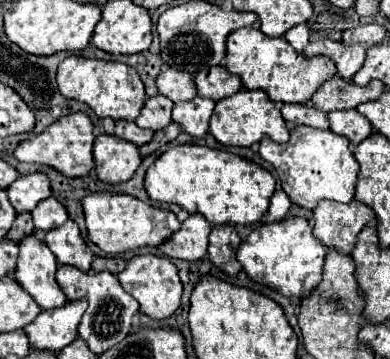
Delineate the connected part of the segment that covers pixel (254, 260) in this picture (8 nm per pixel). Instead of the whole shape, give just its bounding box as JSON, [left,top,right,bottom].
[237,218,327,302]

